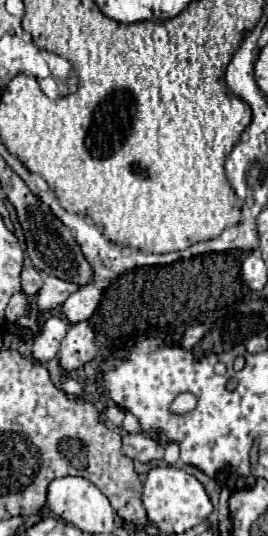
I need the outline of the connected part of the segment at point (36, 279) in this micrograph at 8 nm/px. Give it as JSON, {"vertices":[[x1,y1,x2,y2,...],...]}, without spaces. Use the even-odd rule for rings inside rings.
{"vertices":[[24,265,22,273,20,273,20,279,22,279,22,293,26,293,28,297,36,295,40,291,42,283,44,283,42,275,34,267,28,267,28,265]]}

